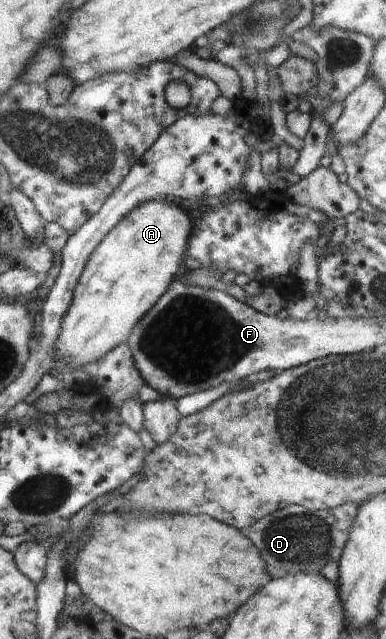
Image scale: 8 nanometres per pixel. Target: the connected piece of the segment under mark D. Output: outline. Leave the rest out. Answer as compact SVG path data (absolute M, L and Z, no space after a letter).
M344 503L333 509L313 512L301 505L287 505L262 517L243 531L257 549L271 578L282 578L289 573L320 573L324 565L339 561L343 555L358 505Z

